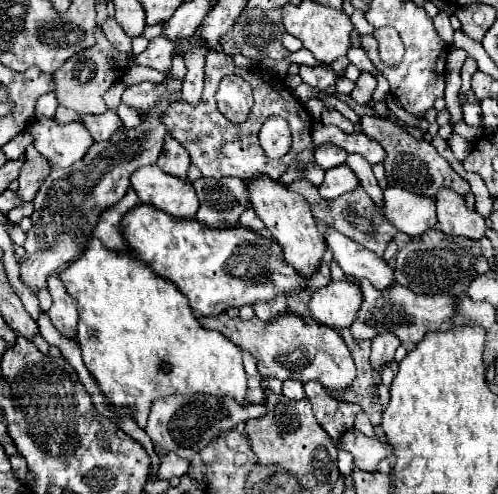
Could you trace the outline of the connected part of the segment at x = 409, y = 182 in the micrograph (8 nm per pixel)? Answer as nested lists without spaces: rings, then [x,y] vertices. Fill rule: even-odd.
[[[363,116],[361,130],[365,134],[369,134],[369,138],[377,140],[383,146],[383,150],[387,152],[387,158],[385,158],[383,166],[387,170],[389,186],[401,186],[401,188],[407,188],[407,190],[413,190],[413,192],[417,192],[421,196],[431,196],[431,198],[435,198],[439,188],[443,188],[443,186],[447,186],[449,190],[453,190],[453,192],[457,192],[461,196],[467,196],[471,192],[469,182],[465,178],[461,178],[449,166],[449,162],[437,154],[437,150],[429,142],[407,134],[403,128],[399,128],[391,120]]]

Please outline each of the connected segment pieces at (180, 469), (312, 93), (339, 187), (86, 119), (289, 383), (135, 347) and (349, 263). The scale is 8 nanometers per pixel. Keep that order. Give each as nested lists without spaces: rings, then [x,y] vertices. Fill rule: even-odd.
[[[167,454],[165,458],[161,458],[161,466],[159,466],[159,478],[173,478],[173,476],[183,476],[189,470],[189,460],[177,458],[177,454]]]
[[[302,83],[296,89],[294,89],[294,95],[300,99],[302,104],[305,104],[308,100],[316,98],[320,90],[310,87],[309,85]]]
[[[341,164],[325,172],[325,182],[319,186],[319,192],[323,198],[337,198],[345,192],[355,190],[357,186],[359,186],[359,178],[355,176],[355,172],[347,164]]]
[[[115,108],[107,110],[101,116],[81,116],[85,128],[91,132],[91,136],[99,142],[99,140],[109,140],[113,134],[117,134],[123,128],[123,122],[117,114]]]
[[[285,380],[283,382],[283,396],[291,398],[291,400],[301,400],[303,394],[303,384],[297,380]]]
[[[77,234],[81,240],[85,240],[85,250],[81,254],[81,258],[69,266],[65,272],[61,272],[61,280],[67,288],[67,292],[77,300],[77,310],[79,310],[79,326],[77,326],[77,332],[79,332],[79,346],[81,346],[81,352],[83,352],[83,362],[85,366],[89,368],[89,372],[93,374],[93,378],[97,380],[101,392],[109,398],[109,402],[113,406],[121,406],[121,408],[131,408],[133,410],[133,416],[135,416],[135,422],[139,424],[145,424],[147,422],[147,416],[149,416],[149,406],[153,404],[153,400],[157,398],[163,398],[163,396],[171,396],[171,394],[181,394],[181,396],[191,396],[191,394],[209,394],[209,396],[229,396],[233,398],[239,406],[247,406],[251,404],[249,398],[247,398],[247,376],[245,376],[245,370],[243,370],[243,362],[241,362],[241,348],[235,346],[233,342],[229,342],[225,336],[221,336],[219,332],[215,330],[205,330],[203,326],[199,326],[199,322],[195,320],[193,312],[189,310],[189,304],[185,302],[185,296],[167,280],[159,278],[153,274],[153,270],[149,270],[149,266],[145,266],[143,262],[139,260],[133,260],[131,254],[113,254],[111,250],[107,250],[97,238],[83,238],[81,234]]]
[[[331,228],[325,240],[333,258],[339,262],[347,276],[355,276],[357,280],[367,278],[377,290],[387,290],[395,284],[393,268],[371,250],[363,248],[361,244],[349,240],[339,232],[333,232]]]

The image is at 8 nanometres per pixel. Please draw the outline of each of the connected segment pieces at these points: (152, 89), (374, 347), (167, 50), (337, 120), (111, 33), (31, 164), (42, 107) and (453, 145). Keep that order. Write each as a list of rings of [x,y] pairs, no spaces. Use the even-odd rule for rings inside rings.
[[[141,82],[141,84],[131,86],[123,92],[125,104],[135,106],[135,108],[143,108],[143,110],[151,110],[161,100],[181,100],[181,98],[183,98],[181,90],[171,92],[163,84],[155,84],[155,82]]]
[[[381,334],[381,336],[373,338],[373,342],[371,342],[371,368],[377,372],[377,374],[373,374],[373,388],[377,388],[381,384],[383,366],[393,362],[393,356],[395,356],[395,350],[399,344],[401,342],[397,340],[395,334]]]
[[[157,36],[149,42],[149,48],[143,54],[135,56],[135,64],[149,66],[159,72],[167,72],[173,62],[173,48],[177,48],[177,46],[181,46],[181,52],[189,50],[189,38],[185,38],[181,42],[169,42],[167,38]]]
[[[323,110],[323,114],[321,114],[321,124],[325,124],[325,126],[337,126],[337,128],[341,128],[341,130],[347,132],[347,134],[355,132],[353,124],[351,124],[343,114],[339,114],[337,110]]]
[[[107,18],[103,24],[101,24],[102,31],[107,40],[121,52],[131,52],[131,38],[121,30],[121,26],[115,22],[115,18]]]
[[[27,146],[27,162],[21,170],[21,178],[19,178],[19,198],[21,198],[21,204],[27,204],[27,202],[33,202],[41,182],[47,178],[47,174],[51,172],[51,166],[49,162],[45,162],[41,158],[41,154],[33,148],[33,146]]]
[[[49,92],[49,94],[45,94],[45,96],[41,96],[41,98],[37,100],[37,112],[35,112],[35,114],[37,114],[37,116],[51,118],[51,116],[55,116],[57,106],[59,106],[59,102],[57,102],[55,94]]]
[[[451,134],[447,143],[457,160],[462,162],[473,150],[473,144],[458,134]]]

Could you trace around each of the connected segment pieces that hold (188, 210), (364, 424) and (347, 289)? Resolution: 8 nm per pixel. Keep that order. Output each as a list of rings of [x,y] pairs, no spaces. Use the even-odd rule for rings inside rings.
[[[155,164],[137,170],[131,178],[131,188],[143,204],[155,206],[173,218],[195,218],[199,210],[199,198],[193,184],[163,172]]]
[[[359,412],[359,414],[355,416],[355,428],[357,428],[359,432],[363,432],[365,436],[375,436],[375,430],[373,430],[373,426],[371,426],[369,418],[367,418],[363,412]]]
[[[331,280],[309,302],[311,316],[333,328],[349,328],[357,320],[363,296],[357,280]]]

